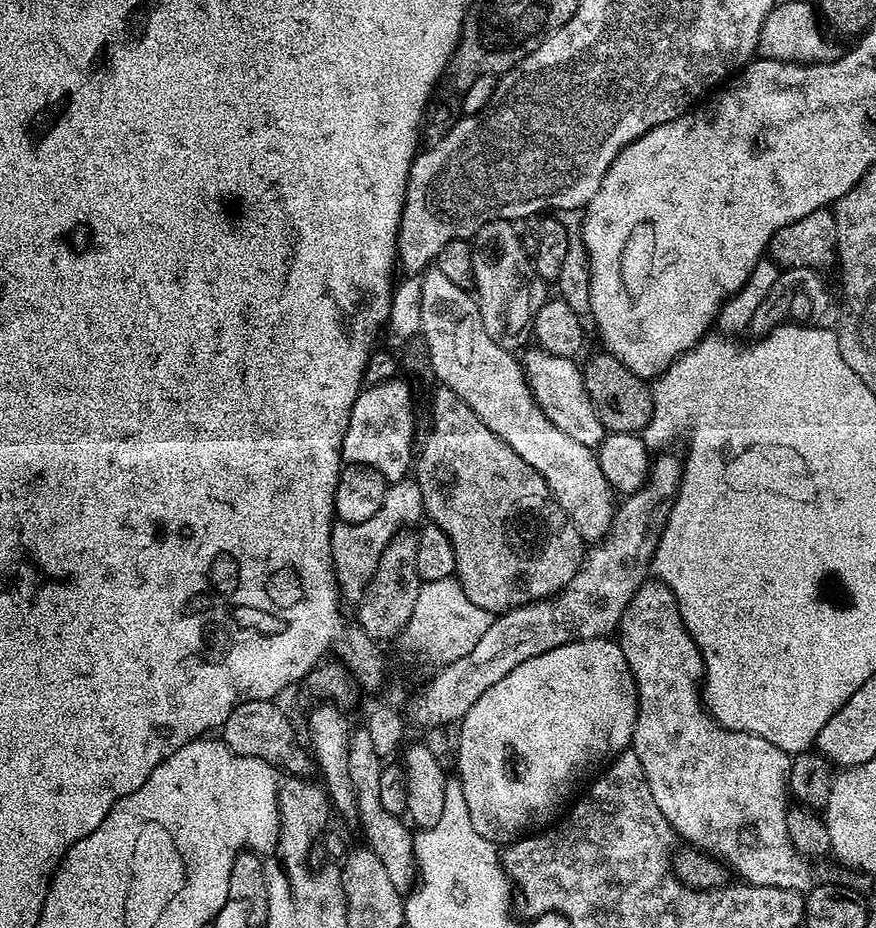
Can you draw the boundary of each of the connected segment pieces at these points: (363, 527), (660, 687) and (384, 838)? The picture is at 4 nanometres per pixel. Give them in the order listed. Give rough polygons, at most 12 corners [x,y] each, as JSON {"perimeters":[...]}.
{"perimeters":[[[388,484],[374,518],[333,523],[332,569],[362,598],[397,532],[424,515],[419,486]],[[665,584],[618,643],[654,803],[745,884],[833,879],[788,837],[789,753],[722,727]],[[348,737],[363,843],[401,894],[418,880],[413,829],[382,806],[385,761]]]}

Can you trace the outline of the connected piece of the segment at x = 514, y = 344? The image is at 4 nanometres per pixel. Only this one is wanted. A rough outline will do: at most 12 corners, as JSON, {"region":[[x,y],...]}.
{"region":[[515,223],[475,236],[482,326],[509,350],[532,328],[546,288]]}

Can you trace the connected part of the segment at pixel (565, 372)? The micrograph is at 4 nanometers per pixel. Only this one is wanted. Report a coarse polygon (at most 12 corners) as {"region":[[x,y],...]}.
{"region":[[539,346],[522,367],[536,405],[574,442],[599,449],[606,429],[581,365]]}

